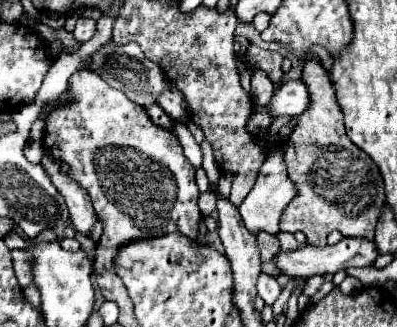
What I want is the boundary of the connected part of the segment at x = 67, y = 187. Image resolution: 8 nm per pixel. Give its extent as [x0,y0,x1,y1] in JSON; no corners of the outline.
[42,157,98,237]

